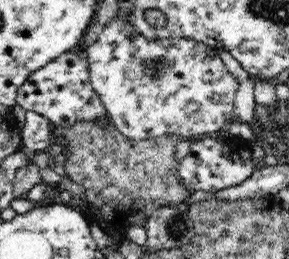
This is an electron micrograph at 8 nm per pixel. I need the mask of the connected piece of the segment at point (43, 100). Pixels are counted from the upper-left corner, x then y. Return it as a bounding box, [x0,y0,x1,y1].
[16,53,114,130]

